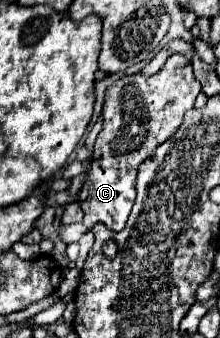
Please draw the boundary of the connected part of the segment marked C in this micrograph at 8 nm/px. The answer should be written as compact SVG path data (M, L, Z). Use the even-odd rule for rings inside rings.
M171 55L159 73L145 77L143 73L123 75L105 91L103 129L97 135L93 159L83 189L79 193L81 209L85 213L83 225L91 229L95 223L105 223L113 231L121 231L127 223L129 211L135 203L135 173L137 167L165 143L181 125L187 109L193 109L195 97L201 93L199 81L193 77L191 61L183 55ZM133 87L143 99L143 105L133 105Z

